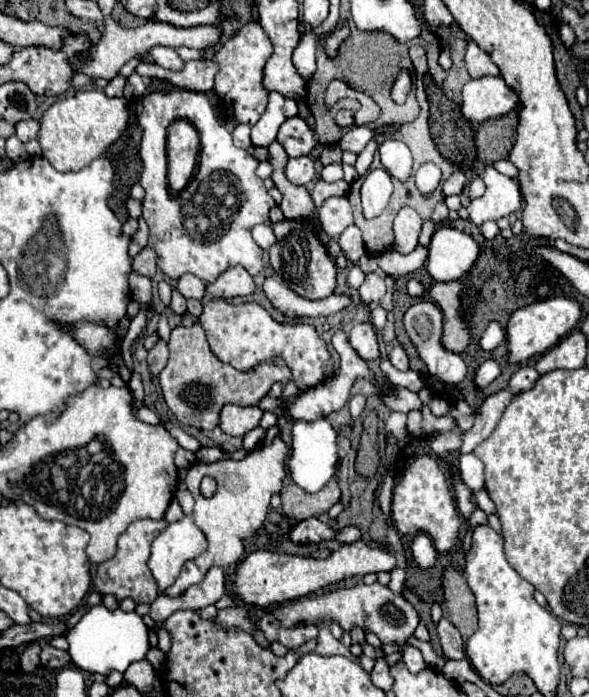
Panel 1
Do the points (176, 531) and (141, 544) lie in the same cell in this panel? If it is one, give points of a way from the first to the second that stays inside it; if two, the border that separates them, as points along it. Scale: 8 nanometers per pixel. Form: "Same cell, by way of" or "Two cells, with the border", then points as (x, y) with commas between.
Two cells, with the border (161, 592), (157, 586), (157, 581), (149, 570), (148, 561), (151, 555), (153, 540), (168, 526), (168, 523)

